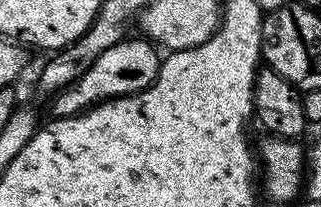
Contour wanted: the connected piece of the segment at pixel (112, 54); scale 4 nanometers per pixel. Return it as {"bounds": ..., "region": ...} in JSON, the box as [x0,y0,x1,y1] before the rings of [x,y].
{"bounds":[52,37,159,117],"region":[[[127,37],[122,42],[112,45],[110,49],[105,49],[83,75],[79,76],[69,87],[55,94],[52,99],[54,101],[53,114],[58,117],[78,115],[81,111],[94,107],[98,103],[104,103],[108,99],[134,95],[138,91],[143,91],[149,83],[153,83],[158,75],[159,48],[145,37],[137,38]]]}

